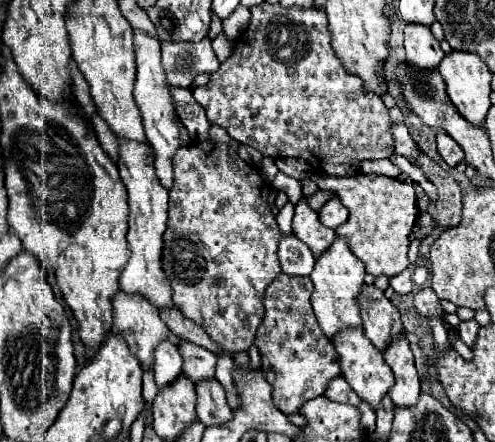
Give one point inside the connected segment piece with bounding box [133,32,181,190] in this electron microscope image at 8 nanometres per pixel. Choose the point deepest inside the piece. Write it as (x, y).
(151, 93)

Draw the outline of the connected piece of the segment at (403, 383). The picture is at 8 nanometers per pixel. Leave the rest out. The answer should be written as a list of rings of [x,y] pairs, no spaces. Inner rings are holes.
[[[401,334],[385,352],[385,362],[391,366],[395,374],[395,386],[389,390],[389,398],[393,400],[395,408],[409,408],[415,406],[421,394],[421,382],[417,376],[417,368],[413,362],[413,354],[405,334]]]

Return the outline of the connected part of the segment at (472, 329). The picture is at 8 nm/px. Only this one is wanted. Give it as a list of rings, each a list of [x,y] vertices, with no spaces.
[[[469,320],[469,322],[461,322],[461,324],[459,324],[459,328],[457,328],[457,332],[459,332],[461,340],[463,340],[463,342],[465,342],[469,348],[473,348],[473,346],[475,346],[475,340],[477,340],[479,324],[477,324],[475,320]]]

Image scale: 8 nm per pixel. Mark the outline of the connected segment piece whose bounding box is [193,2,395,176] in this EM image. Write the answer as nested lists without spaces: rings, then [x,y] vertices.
[[[259,4],[259,6],[253,6],[251,8],[251,24],[247,26],[245,30],[245,36],[239,44],[235,44],[235,50],[233,50],[233,56],[229,56],[221,68],[217,72],[211,74],[209,82],[205,86],[197,86],[193,90],[193,96],[195,100],[205,108],[207,112],[207,118],[211,120],[211,124],[219,124],[221,128],[227,130],[227,134],[233,136],[233,140],[241,142],[241,144],[247,144],[247,146],[253,146],[257,148],[259,152],[263,152],[265,156],[269,158],[299,158],[299,160],[305,160],[311,170],[315,174],[327,174],[327,176],[355,176],[359,174],[359,166],[363,160],[377,160],[377,158],[389,158],[395,150],[395,140],[391,136],[391,118],[389,118],[389,110],[387,106],[383,104],[383,100],[377,96],[377,94],[371,94],[371,92],[365,92],[363,88],[363,80],[359,76],[353,76],[353,74],[347,74],[347,70],[343,68],[341,60],[335,56],[335,50],[331,46],[331,34],[327,30],[327,16],[325,12],[317,10],[317,8],[309,8],[309,10],[301,10],[301,8],[281,8],[279,4]]]

